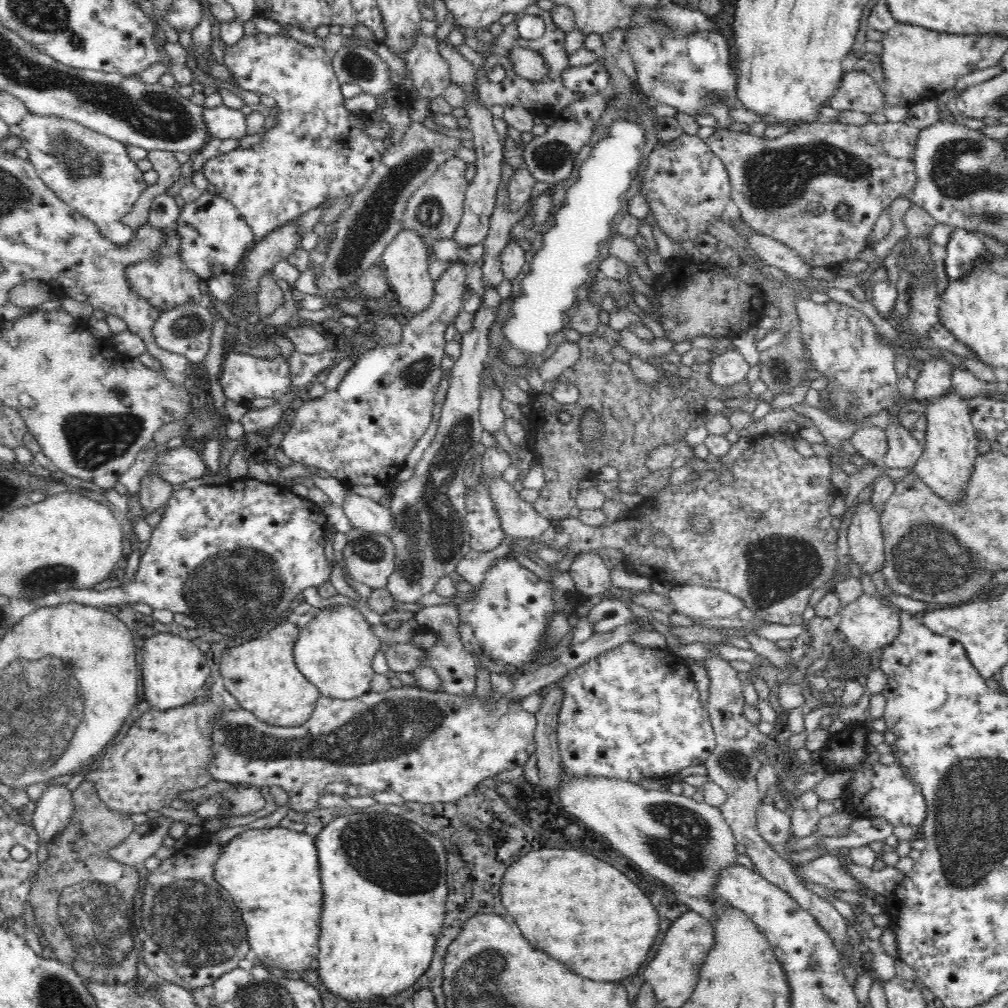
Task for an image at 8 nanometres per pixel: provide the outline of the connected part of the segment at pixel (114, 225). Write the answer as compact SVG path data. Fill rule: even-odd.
M28 113L21 120L23 132L21 134L21 146L29 152L29 161L36 169L38 177L56 196L70 207L75 208L82 216L89 218L99 228L100 234L114 243L116 246L124 246L132 242L135 230L123 223L123 216L132 210L138 197L148 188L144 173L138 168L129 155L126 145L105 136L82 124L64 119Z

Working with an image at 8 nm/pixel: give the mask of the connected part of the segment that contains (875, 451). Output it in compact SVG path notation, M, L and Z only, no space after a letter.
M860 427L851 436L850 442L861 456L877 463L888 449L887 432L882 427Z

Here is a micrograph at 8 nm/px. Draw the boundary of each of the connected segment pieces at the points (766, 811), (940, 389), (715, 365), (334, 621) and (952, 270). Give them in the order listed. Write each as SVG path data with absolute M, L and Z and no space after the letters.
M760 803L756 819L758 833L772 846L784 846L793 836L789 812L778 810L772 803Z
M942 358L922 363L922 370L915 381L914 398L920 402L929 403L951 391L954 366Z
M729 347L727 352L720 354L710 362L712 383L720 387L728 387L744 382L747 378L749 363L737 349Z
M338 604L322 608L320 613L301 629L293 653L298 670L318 688L320 696L350 700L371 690L371 680L375 675L372 669L372 658L382 648L384 645L377 636L374 636L371 624L358 612L358 608Z
M952 228L950 235L952 238L946 246L945 270L951 283L965 278L968 272L976 268L978 262L986 260L991 253L977 233L963 228Z

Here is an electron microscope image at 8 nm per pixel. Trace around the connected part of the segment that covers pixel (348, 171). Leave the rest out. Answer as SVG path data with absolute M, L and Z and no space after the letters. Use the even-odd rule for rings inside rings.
M258 32L244 35L236 44L227 47L223 60L241 88L257 95L272 96L277 104L278 111L275 113L279 121L263 135L260 144L220 154L207 160L202 167L208 182L216 186L217 194L238 209L256 237L264 238L308 210L326 206L332 198L352 199L362 190L387 149L384 140L376 140L366 133L365 117L369 113L357 114L344 106L344 96L340 91L342 83L335 75L330 53L321 47L297 42L288 34L280 36Z

